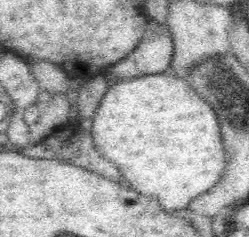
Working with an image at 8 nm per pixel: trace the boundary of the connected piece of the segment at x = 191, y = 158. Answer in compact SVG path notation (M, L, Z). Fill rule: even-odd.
M172 72L113 84L92 118L90 130L95 151L120 169L134 192L146 199L156 199L167 214L176 215L188 209L200 195L212 193L218 185L224 185L228 161L218 117L212 107L196 95L196 91L192 91L182 79L172 77Z

